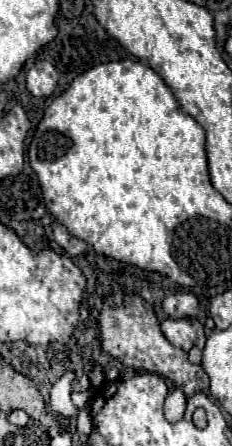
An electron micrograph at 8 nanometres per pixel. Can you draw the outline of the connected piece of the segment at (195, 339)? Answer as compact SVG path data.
M193 317L165 319L165 321L161 321L161 331L171 345L175 345L183 351L189 351L195 345L201 349L205 345L203 325Z

